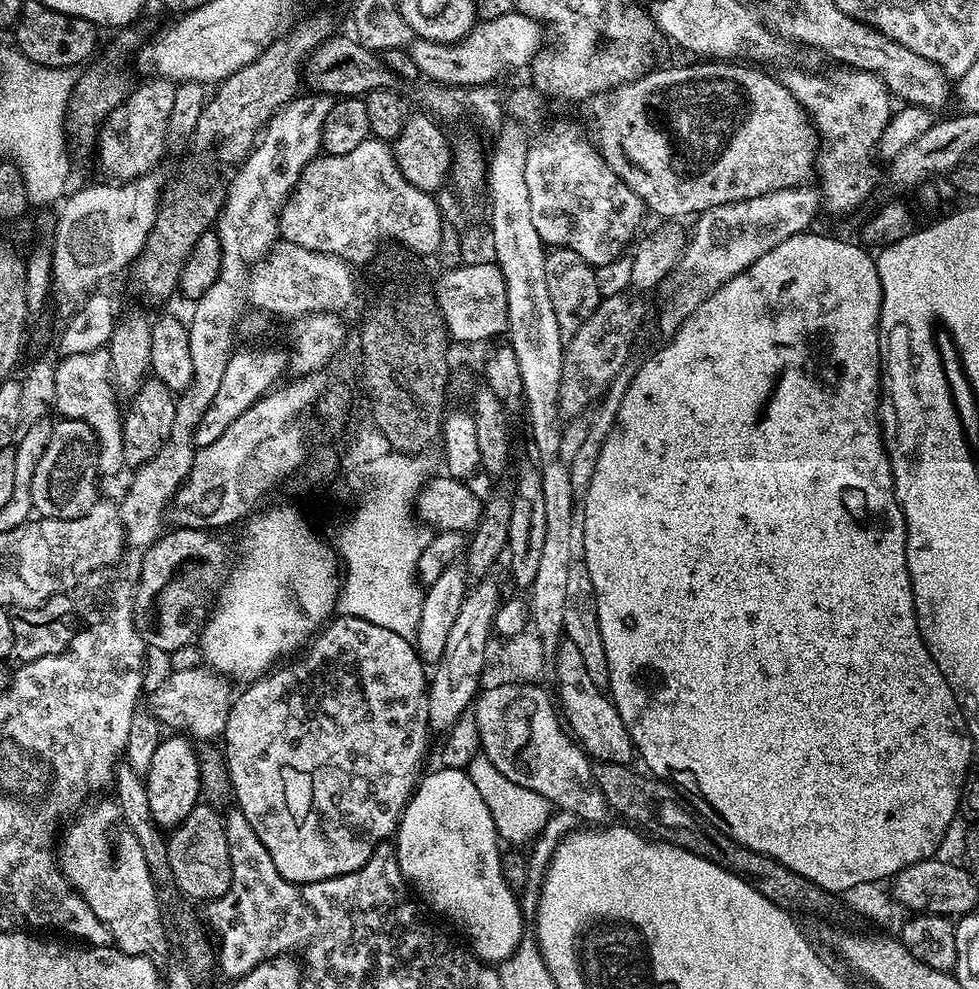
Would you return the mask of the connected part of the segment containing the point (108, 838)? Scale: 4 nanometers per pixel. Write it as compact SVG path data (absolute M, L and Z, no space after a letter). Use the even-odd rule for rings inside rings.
M94 800L75 813L76 821L65 830L64 841L59 841L58 867L110 930L112 944L126 954L138 956L147 953L147 948L164 944L164 920L156 898L158 884L117 801Z

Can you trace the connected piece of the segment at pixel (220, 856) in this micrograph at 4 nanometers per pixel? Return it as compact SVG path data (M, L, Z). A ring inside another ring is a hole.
M201 802L182 818L177 828L167 833L171 883L192 900L217 900L230 886L230 850L226 842L224 816L212 804Z

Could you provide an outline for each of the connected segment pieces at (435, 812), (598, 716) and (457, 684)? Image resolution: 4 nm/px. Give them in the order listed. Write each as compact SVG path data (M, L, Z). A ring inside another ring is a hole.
M443 766L437 769L429 776L419 777L407 806L400 813L400 822L394 833L396 861L405 881L428 899L429 906L446 919L453 920L464 931L472 955L496 966L514 954L518 942L526 934L522 904L506 878L502 878L502 844L496 835L494 818L486 802L482 802L482 794L478 794L465 769Z
M564 638L557 648L554 665L556 665L555 695L558 697L558 708L567 731L571 733L576 743L595 761L631 765L634 760L634 749L630 734L618 714L616 705L598 686L594 686L578 646L574 646L574 642Z
M490 576L483 577L469 589L457 617L454 618L449 637L446 638L442 658L435 665L435 674L429 679L427 716L431 731L448 731L459 714L473 705L479 693L482 673L487 665L488 642L492 639L495 616L502 603L500 588L492 579Z

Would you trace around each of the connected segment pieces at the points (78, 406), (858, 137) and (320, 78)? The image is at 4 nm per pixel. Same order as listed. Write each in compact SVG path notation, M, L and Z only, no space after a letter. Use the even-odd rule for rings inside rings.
M99 348L93 352L66 356L55 367L55 411L60 411L59 415L63 419L77 419L78 422L84 422L94 430L100 447L99 475L101 477L118 475L120 468L125 467L122 438L124 422L121 405L116 405L118 393L110 379L111 364L107 351Z
M792 68L783 74L782 81L804 107L822 145L822 160L828 164L852 164L872 152L892 119L894 104L889 90L872 72L844 70L837 80L831 80L828 76L811 76L800 68Z
M333 34L321 42L305 60L302 76L305 81L308 79L309 89L333 98L363 98L379 88L393 87L392 71L383 58L359 39L340 35Z

